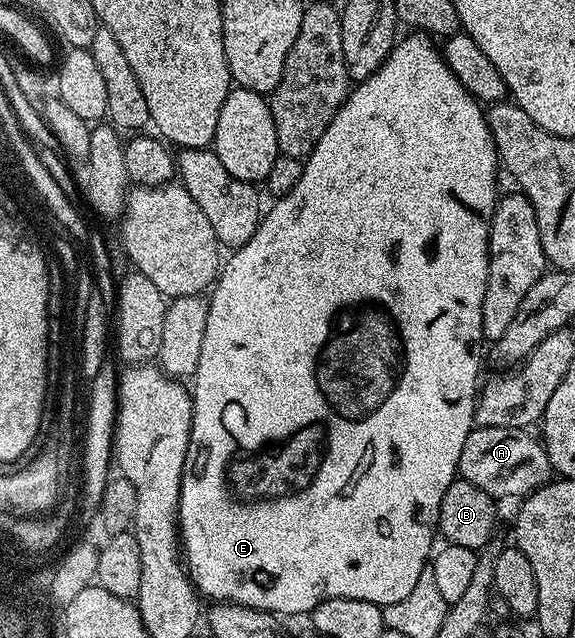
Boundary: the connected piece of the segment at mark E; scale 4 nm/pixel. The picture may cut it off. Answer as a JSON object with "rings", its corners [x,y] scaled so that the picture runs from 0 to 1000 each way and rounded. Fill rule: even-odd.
{"rings":[[[718,50],[718,52],[713,52],[713,55],[715,55],[715,56],[713,56],[713,60],[704,60],[704,58],[699,58],[699,60],[697,60],[697,61],[696,61],[696,64],[692,64],[692,66],[690,66],[690,67],[689,67],[689,71],[685,71],[685,74],[683,74],[683,80],[680,80],[680,83],[677,83],[677,85],[675,85],[675,86],[673,86],[673,88],[671,88],[671,89],[670,89],[670,99],[668,99],[668,100],[664,100],[664,102],[663,102],[663,105],[659,105],[659,107],[657,107],[657,110],[656,110],[656,111],[652,111],[652,114],[649,114],[649,116],[647,116],[647,119],[643,119],[643,121],[642,121],[642,122],[640,122],[640,125],[637,125],[637,129],[623,129],[623,130],[619,130],[619,133],[616,133],[616,135],[614,135],[614,136],[612,136],[612,139],[609,139],[609,144],[607,144],[607,149],[605,149],[605,150],[603,150],[603,152],[600,152],[600,160],[598,160],[598,161],[597,161],[597,165],[593,165],[593,168],[591,168],[591,169],[590,169],[590,176],[583,176],[583,182],[581,182],[581,183],[579,183],[579,187],[577,187],[577,188],[576,188],[576,194],[569,194],[569,207],[562,207],[562,213],[555,213],[555,226],[548,226],[548,232],[546,232],[546,234],[544,234],[544,235],[543,235],[543,238],[539,238],[539,240],[537,240],[537,245],[536,245],[536,248],[532,248],[532,249],[529,249],[529,254],[527,254],[527,255],[529,255],[529,260],[527,260],[527,263],[525,263],[525,274],[523,274],[523,276],[520,276],[520,282],[518,282],[518,287],[517,287],[517,288],[513,288],[513,292],[511,292],[511,295],[508,295],[508,296],[506,296],[506,301],[499,301],[499,304],[497,304],[497,306],[492,306],[492,309],[490,309],[490,310],[485,310],[485,312],[480,312],[480,315],[477,315],[477,317],[475,317],[475,318],[473,318],[473,321],[477,321],[477,323],[475,323],[475,324],[471,324],[471,326],[470,326],[470,329],[468,329],[468,324],[466,324],[466,328],[463,328],[463,329],[461,329],[461,331],[459,331],[459,335],[457,335],[457,340],[456,340],[456,345],[454,345],[454,348],[452,348],[452,350],[450,350],[450,353],[447,353],[447,356],[445,356],[445,357],[443,357],[443,370],[437,370],[437,376],[430,376],[430,382],[423,382],[423,384],[421,384],[421,386],[416,386],[416,387],[410,387],[410,390],[407,390],[407,392],[405,392],[405,393],[403,393],[403,397],[400,397],[400,398],[405,398],[405,400],[402,400],[402,401],[400,401],[400,404],[398,404],[398,400],[397,400],[397,404],[395,404],[395,409],[393,409],[393,411],[391,411],[391,412],[390,412],[390,415],[386,415],[386,418],[384,418],[384,422],[383,422],[383,425],[381,425],[381,434],[379,434],[379,437],[377,437],[377,440],[376,440],[376,444],[374,444],[374,447],[372,447],[372,448],[370,448],[370,450],[369,450],[369,455],[367,455],[367,459],[365,459],[365,461],[363,461],[363,462],[362,462],[362,467],[360,467],[360,475],[362,475],[362,483],[363,483],[363,494],[362,494],[362,495],[360,495],[360,505],[358,505],[358,519],[357,519],[357,520],[353,520],[353,536],[351,536],[351,552],[350,552],[350,553],[348,553],[348,555],[346,555],[346,564],[344,564],[344,574],[343,574],[343,580],[341,580],[341,582],[337,582],[337,585],[336,585],[336,586],[334,586],[334,591],[332,591],[332,600],[336,600],[336,605],[334,605],[334,603],[332,603],[332,616],[334,616],[334,619],[336,619],[336,676],[334,676],[334,677],[332,677],[332,683],[330,683],[330,685],[329,685],[329,701],[327,701],[327,702],[325,702],[325,715],[323,715],[323,716],[322,716],[322,738],[320,738],[320,740],[318,740],[318,746],[317,746],[317,748],[315,748],[315,776],[313,776],[313,777],[311,777],[311,790],[310,790],[310,792],[308,792],[308,823],[310,823],[310,826],[311,826],[311,850],[313,850],[313,854],[315,854],[315,856],[317,856],[317,857],[318,857],[318,879],[320,879],[320,884],[322,884],[322,890],[323,890],[323,893],[327,893],[327,897],[329,897],[329,911],[330,911],[330,912],[334,912],[334,914],[336,914],[336,917],[337,917],[337,920],[339,920],[339,923],[341,923],[341,926],[343,926],[343,929],[344,929],[344,933],[348,933],[348,936],[350,936],[350,937],[351,937],[351,939],[357,939],[357,940],[369,940],[369,942],[370,942],[370,944],[407,944],[407,945],[409,945],[409,947],[416,947],[416,948],[417,948],[417,950],[435,950],[435,951],[437,951],[437,953],[443,953],[443,955],[445,955],[445,956],[466,956],[466,958],[468,958],[468,961],[470,961],[470,962],[480,962],[480,964],[483,964],[483,966],[494,966],[494,962],[530,962],[530,964],[536,964],[536,962],[537,962],[537,961],[539,961],[539,959],[543,959],[543,956],[544,956],[544,955],[546,955],[546,953],[550,953],[550,950],[553,950],[553,948],[555,948],[555,947],[562,947],[562,940],[576,940],[576,939],[577,939],[577,937],[609,937],[609,939],[610,939],[610,940],[638,940],[638,942],[640,942],[640,944],[643,944],[643,945],[645,945],[645,947],[652,947],[652,948],[654,948],[654,950],[659,950],[659,951],[668,951],[668,950],[673,950],[673,948],[680,948],[680,947],[689,947],[689,945],[692,945],[692,944],[694,944],[694,940],[703,940],[703,939],[706,939],[706,936],[708,936],[708,934],[710,934],[710,933],[713,933],[713,929],[715,929],[715,925],[717,925],[717,923],[718,923],[718,922],[722,922],[722,915],[725,915],[725,914],[729,914],[729,900],[730,900],[730,898],[732,898],[732,897],[736,897],[736,890],[737,890],[737,889],[739,889],[739,886],[741,886],[741,884],[743,884],[743,882],[744,882],[744,881],[746,881],[746,879],[748,879],[748,875],[750,875],[750,870],[751,870],[751,868],[753,868],[753,867],[755,867],[755,862],[757,862],[757,854],[755,854],[755,856],[753,856],[753,837],[755,837],[755,843],[757,843],[757,839],[758,839],[758,837],[760,837],[760,835],[762,835],[762,829],[760,829],[760,817],[762,817],[762,815],[763,815],[763,790],[770,790],[770,771],[777,771],[777,765],[784,765],[784,759],[786,759],[786,757],[788,757],[788,755],[790,755],[790,754],[791,754],[791,751],[793,751],[793,749],[795,749],[795,748],[797,748],[797,740],[795,740],[795,729],[797,729],[797,727],[798,727],[798,708],[805,708],[805,696],[807,696],[807,694],[809,694],[809,693],[810,693],[810,691],[812,691],[812,683],[814,683],[814,682],[816,682],[816,679],[817,679],[817,677],[821,677],[821,676],[823,676],[823,671],[824,671],[824,666],[826,666],[826,650],[828,650],[828,646],[830,646],[830,625],[831,625],[831,622],[833,622],[833,597],[831,597],[831,599],[830,599],[830,591],[833,591],[833,589],[835,589],[835,586],[837,586],[837,542],[838,542],[838,544],[840,544],[840,531],[838,531],[838,527],[837,527],[837,509],[838,509],[838,508],[840,508],[840,458],[842,458],[842,456],[843,456],[843,453],[845,453],[845,451],[847,451],[847,439],[849,439],[849,437],[850,437],[850,346],[852,346],[852,345],[854,345],[854,343],[856,343],[856,342],[857,342],[857,332],[859,332],[859,329],[863,329],[863,326],[864,326],[864,318],[866,318],[866,315],[868,315],[868,296],[866,296],[866,298],[864,298],[864,266],[866,266],[866,273],[868,273],[868,249],[866,249],[866,246],[864,246],[864,234],[863,234],[863,232],[861,232],[861,226],[859,226],[859,224],[857,224],[857,215],[856,215],[856,213],[854,213],[854,207],[852,207],[852,205],[850,205],[850,196],[849,196],[849,194],[847,194],[847,188],[845,188],[845,187],[843,187],[843,182],[845,182],[845,174],[843,174],[843,172],[842,172],[842,171],[840,171],[840,166],[838,166],[838,161],[835,161],[835,160],[831,160],[831,158],[830,158],[830,155],[826,155],[826,154],[821,154],[821,152],[819,152],[819,149],[817,149],[817,147],[816,147],[816,146],[814,146],[814,144],[812,144],[812,138],[805,138],[805,132],[798,132],[798,125],[791,125],[791,113],[784,113],[784,107],[777,107],[777,100],[776,100],[776,99],[774,99],[774,88],[772,88],[772,83],[769,83],[769,80],[767,80],[767,78],[765,78],[765,77],[762,77],[762,74],[760,74],[760,78],[758,78],[758,75],[757,75],[757,74],[753,74],[753,66],[755,66],[755,61],[753,61],[753,60],[751,60],[751,58],[748,58],[748,55],[744,55],[744,53],[741,53],[741,52],[737,52],[737,50]]]}

